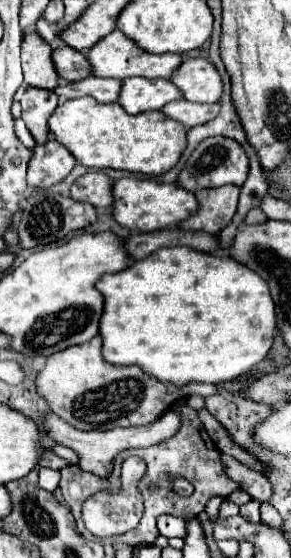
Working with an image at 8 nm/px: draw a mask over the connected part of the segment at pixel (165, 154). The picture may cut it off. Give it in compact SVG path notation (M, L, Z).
M94 98L68 100L56 108L48 120L50 132L62 142L74 158L86 168L114 168L146 176L162 176L172 170L186 150L184 126L178 126L162 112L142 112L138 116L126 114L118 102L100 104Z

